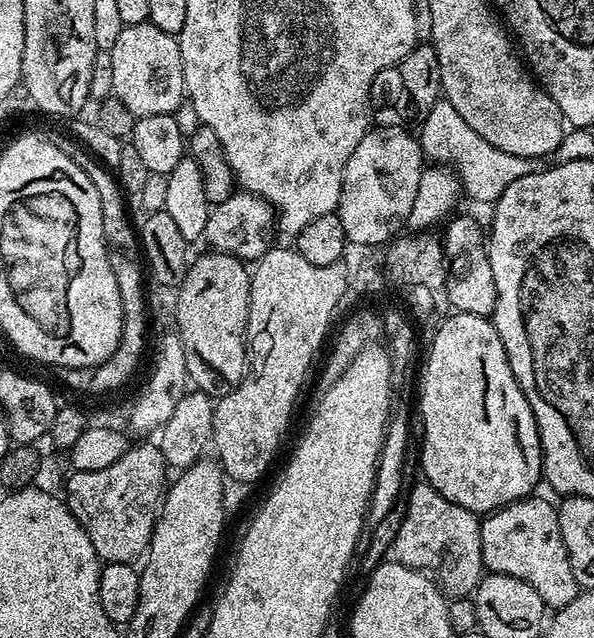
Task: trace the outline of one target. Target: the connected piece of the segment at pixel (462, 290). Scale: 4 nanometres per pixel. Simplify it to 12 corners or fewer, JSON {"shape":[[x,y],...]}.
{"shape":[[455,216],[442,232],[456,312],[491,317],[498,302],[485,229]]}

